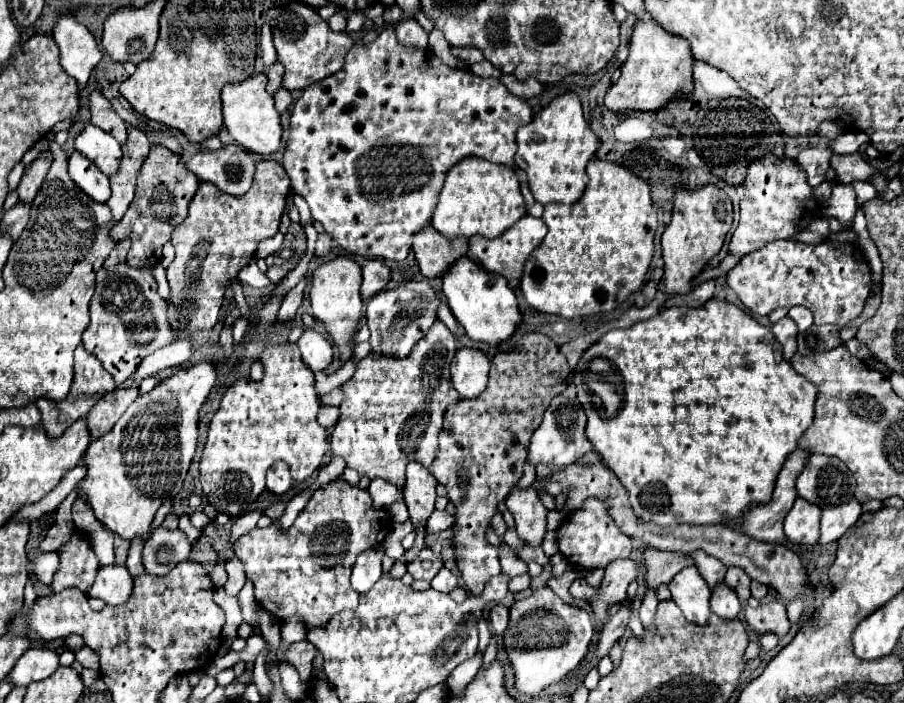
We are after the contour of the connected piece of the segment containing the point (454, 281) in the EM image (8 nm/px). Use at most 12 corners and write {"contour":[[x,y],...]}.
{"contour":[[459,257],[443,297],[467,337],[497,345],[521,321],[503,277]]}

